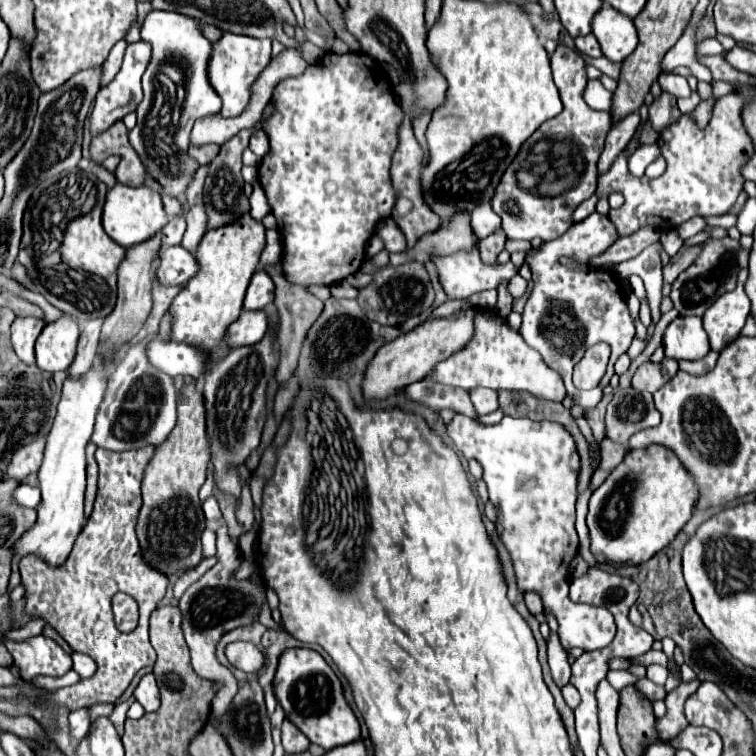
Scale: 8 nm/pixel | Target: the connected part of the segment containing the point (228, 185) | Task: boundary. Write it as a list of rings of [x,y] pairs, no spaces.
[[[252,129],[240,131],[236,137],[226,141],[220,147],[220,153],[208,163],[208,175],[206,175],[206,183],[204,183],[204,205],[206,205],[206,213],[208,213],[208,229],[216,229],[216,227],[228,225],[236,217],[240,217],[246,211],[250,211],[248,197],[244,195],[244,179],[240,175],[242,153],[248,147],[250,135],[252,135]]]

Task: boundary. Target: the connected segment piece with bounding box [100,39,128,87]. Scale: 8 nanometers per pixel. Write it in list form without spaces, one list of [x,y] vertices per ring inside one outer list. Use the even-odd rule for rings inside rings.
[[[122,39],[122,41],[118,41],[118,43],[112,47],[108,61],[102,65],[102,77],[100,77],[101,87],[106,86],[116,77],[120,65],[122,65],[122,57],[124,57],[126,45],[128,45],[128,43]]]

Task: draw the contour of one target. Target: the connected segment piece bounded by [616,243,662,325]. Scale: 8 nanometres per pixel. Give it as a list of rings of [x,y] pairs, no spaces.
[[[652,243],[646,247],[638,257],[628,259],[616,267],[616,273],[626,279],[630,275],[638,275],[644,281],[646,295],[648,295],[648,305],[650,305],[650,315],[652,315],[652,325],[658,323],[660,319],[660,301],[662,301],[662,263],[660,263],[660,243]]]

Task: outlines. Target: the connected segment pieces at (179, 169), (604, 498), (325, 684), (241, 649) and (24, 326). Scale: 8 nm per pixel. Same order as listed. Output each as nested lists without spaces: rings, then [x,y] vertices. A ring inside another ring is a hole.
[[[152,9],[140,27],[142,41],[152,45],[152,61],[142,77],[144,99],[138,105],[138,123],[130,131],[130,145],[140,155],[146,173],[152,175],[166,195],[178,197],[188,189],[198,171],[196,159],[188,155],[190,131],[198,117],[220,113],[220,97],[208,85],[208,51],[212,43],[202,35],[196,19],[180,13]],[[170,71],[170,81],[166,73]],[[172,83],[172,87],[168,85]]]
[[[660,445],[628,451],[624,461],[592,493],[586,525],[590,531],[590,551],[598,563],[640,565],[672,543],[692,515],[696,483],[676,461],[674,453]]]
[[[288,649],[282,653],[278,671],[274,677],[276,699],[282,705],[286,717],[300,727],[310,743],[330,751],[340,745],[348,745],[360,739],[360,723],[352,709],[344,701],[342,685],[320,653],[312,649]]]
[[[248,641],[230,643],[226,647],[226,657],[234,667],[238,667],[250,675],[256,675],[264,667],[264,659],[266,659],[262,649]]]
[[[18,317],[10,327],[12,347],[16,355],[20,357],[20,361],[24,361],[26,365],[34,363],[34,341],[40,335],[40,331],[44,329],[44,325],[46,323],[36,317]]]

